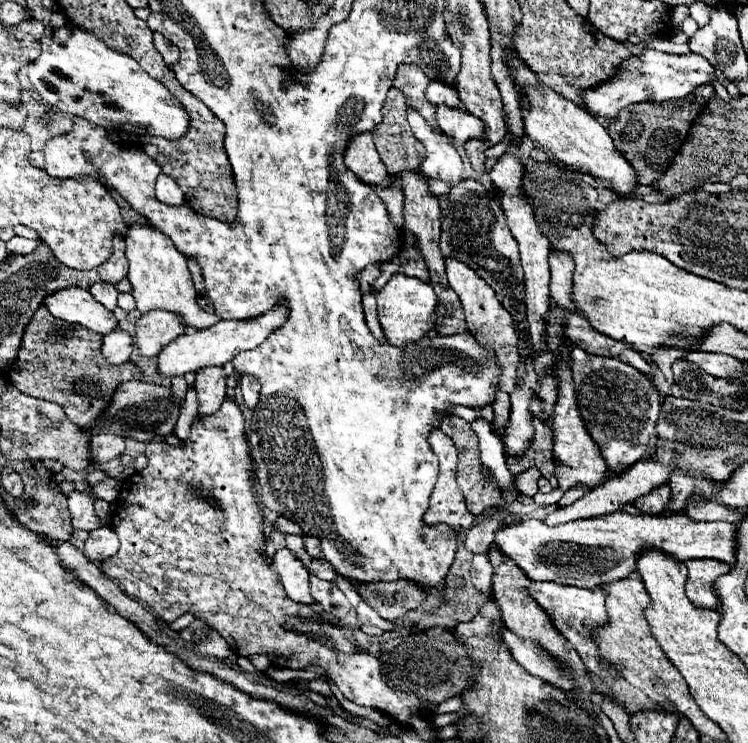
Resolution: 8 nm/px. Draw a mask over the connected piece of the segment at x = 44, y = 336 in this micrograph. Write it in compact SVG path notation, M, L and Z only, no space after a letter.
M40 305L26 325L18 359L14 369L8 373L8 379L18 391L60 405L72 423L88 427L88 423L92 425L94 419L104 411L114 389L124 381L140 379L142 371L138 371L134 363L126 363L126 367L108 365L100 353L102 335L80 325L74 325L66 333L62 333L62 329L64 323L54 319L50 311Z

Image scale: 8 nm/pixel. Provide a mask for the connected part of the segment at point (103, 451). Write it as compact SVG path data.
M98 433L90 441L92 463L108 463L120 457L124 451L124 439L114 433Z

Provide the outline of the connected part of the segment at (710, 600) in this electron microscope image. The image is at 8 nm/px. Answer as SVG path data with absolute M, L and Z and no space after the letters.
M694 559L686 561L688 567L688 581L686 581L686 595L698 609L712 609L718 611L718 599L714 595L714 581L718 575L728 573L730 565L714 559Z

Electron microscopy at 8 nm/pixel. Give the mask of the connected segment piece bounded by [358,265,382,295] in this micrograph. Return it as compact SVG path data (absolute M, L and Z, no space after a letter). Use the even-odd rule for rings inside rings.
M368 265L368 267L358 275L360 287L362 287L362 293L364 293L364 295L372 293L372 283L376 281L376 277L378 277L380 273L382 273L382 271L380 271L378 265Z

